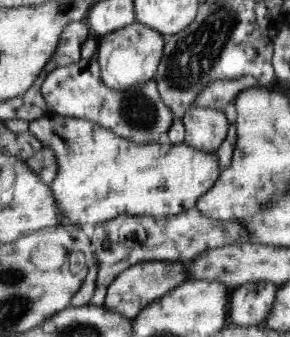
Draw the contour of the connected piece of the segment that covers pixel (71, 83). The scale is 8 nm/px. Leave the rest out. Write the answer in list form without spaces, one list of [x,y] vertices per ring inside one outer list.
[[[95,57],[82,58],[78,63],[67,67],[60,67],[51,72],[41,85],[41,94],[48,106],[47,113],[63,117],[82,118],[100,124],[101,128],[107,128],[117,136],[124,137],[137,143],[157,143],[163,134],[167,134],[172,123],[172,110],[164,104],[160,94],[160,88],[155,79],[143,85],[143,87],[116,90],[105,85],[100,72],[100,62]]]

